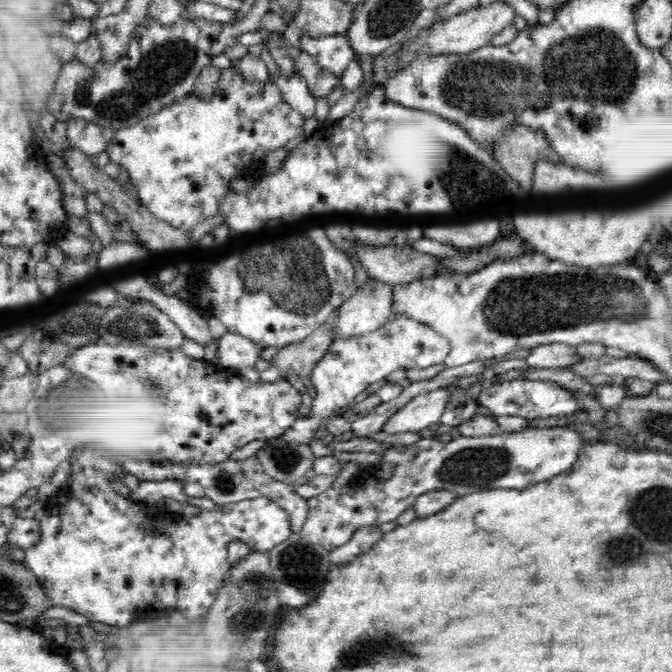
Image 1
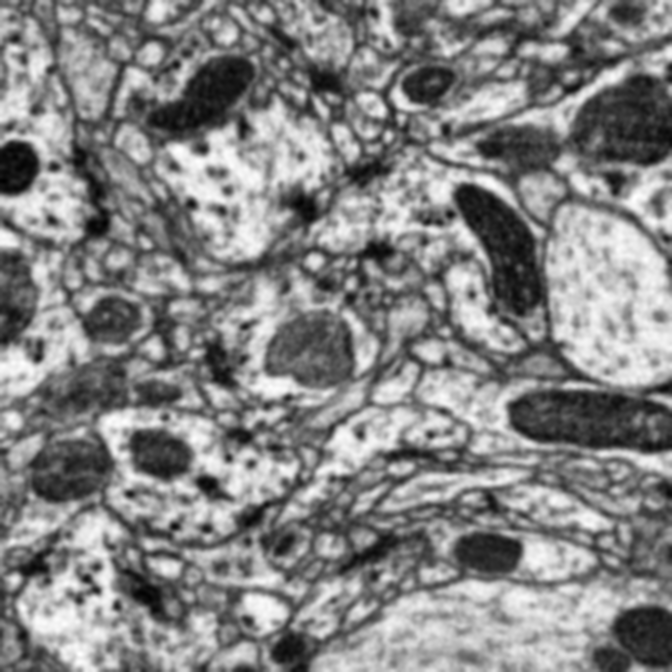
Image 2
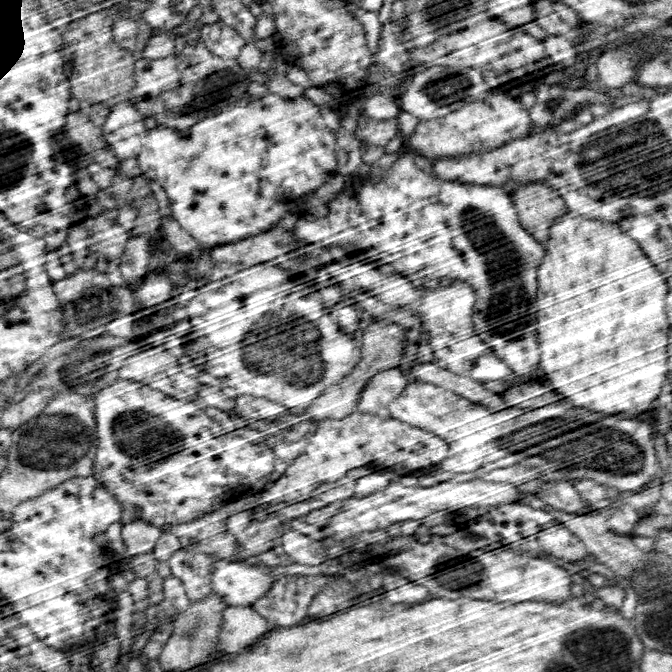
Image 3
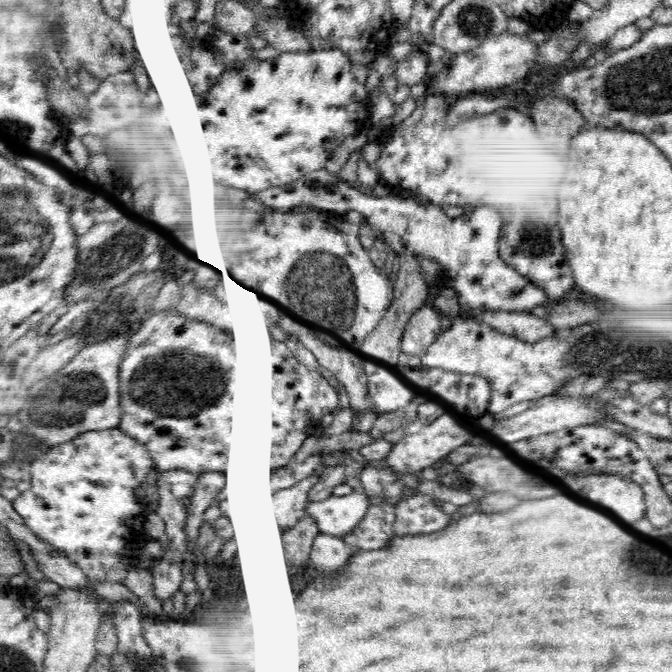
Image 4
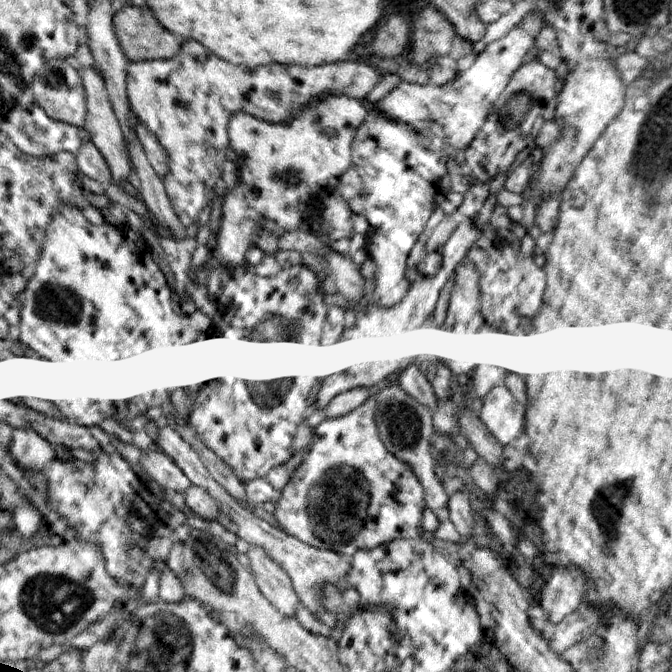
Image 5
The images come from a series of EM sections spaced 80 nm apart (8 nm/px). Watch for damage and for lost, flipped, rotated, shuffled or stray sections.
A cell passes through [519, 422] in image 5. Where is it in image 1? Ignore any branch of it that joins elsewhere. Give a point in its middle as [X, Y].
[114, 563]

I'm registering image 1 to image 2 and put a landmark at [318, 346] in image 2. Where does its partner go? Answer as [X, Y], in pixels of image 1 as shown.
[285, 263]

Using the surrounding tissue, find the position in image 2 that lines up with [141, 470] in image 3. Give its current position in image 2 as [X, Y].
[159, 490]

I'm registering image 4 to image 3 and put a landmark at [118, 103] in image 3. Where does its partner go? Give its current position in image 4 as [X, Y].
[109, 79]

